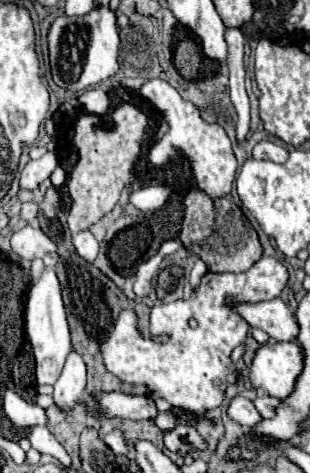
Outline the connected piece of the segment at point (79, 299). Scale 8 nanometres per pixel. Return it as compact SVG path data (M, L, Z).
M71 253L71 257L61 255L61 261L57 265L57 277L61 281L61 289L63 289L63 301L65 301L65 309L67 309L67 319L69 319L69 327L71 327L71 337L73 337L73 349L83 357L85 365L87 365L87 395L93 395L97 391L105 393L105 391L121 391L121 393L131 393L131 395L145 395L147 387L135 387L129 383L123 383L121 379L117 379L115 375L111 375L101 359L101 351L99 345L109 337L109 331L113 329L113 323L117 319L117 315L121 313L121 309L135 309L139 319L143 319L143 335L147 339L151 339L153 335L147 331L147 323L149 323L149 307L145 307L145 303L141 303L141 307L133 307L137 303L127 301L125 295L119 291L119 287L105 277L99 269L95 269L91 263L87 263L81 257L75 257L75 253Z

